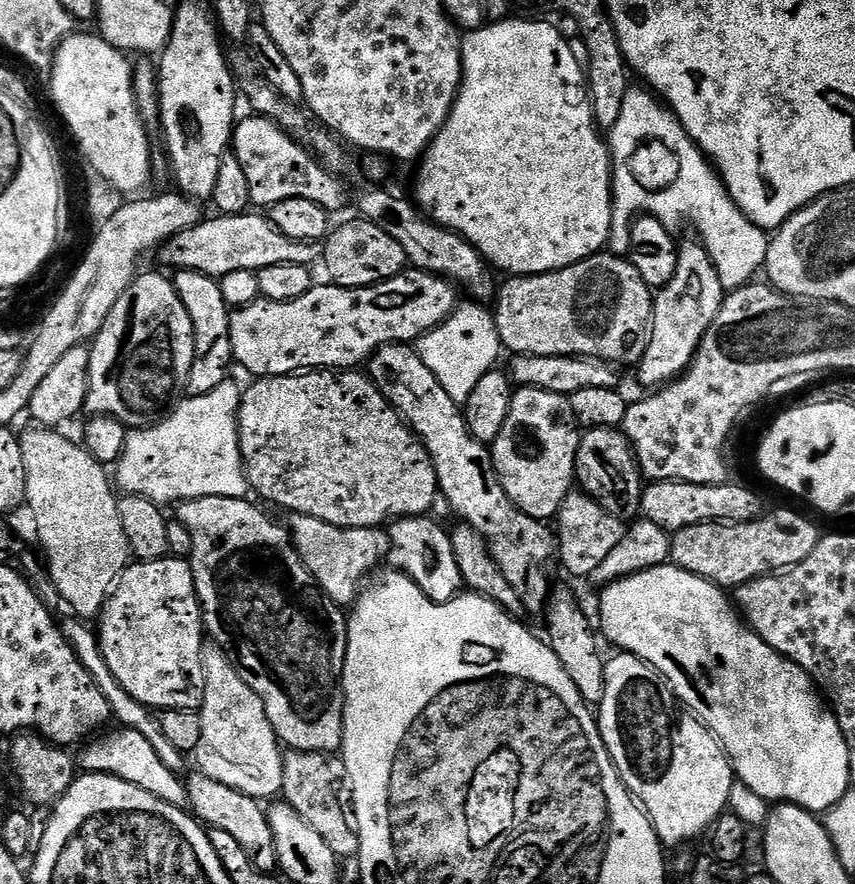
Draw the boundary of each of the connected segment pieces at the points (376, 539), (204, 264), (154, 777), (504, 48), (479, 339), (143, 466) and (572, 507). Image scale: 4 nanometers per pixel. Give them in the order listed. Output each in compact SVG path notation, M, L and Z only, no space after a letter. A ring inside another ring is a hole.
M293 515L291 520L292 547L316 577L320 588L335 604L351 605L362 591L364 575L374 571L380 560L382 564L385 559L387 533L380 528L339 528L309 516Z
M213 215L213 220L201 219L198 226L190 230L182 230L174 238L170 238L159 249L158 257L172 270L194 270L198 274L206 274L213 278L221 278L234 271L250 271L258 273L266 266L278 266L286 262L315 265L318 260L318 248L315 243L306 240L286 238L278 226L274 226L267 215L252 216Z
M117 728L114 732L101 733L83 745L77 753L77 767L89 775L110 775L119 780L130 782L150 794L154 794L160 801L173 805L178 809L189 811L192 803L189 800L188 789L185 783L180 780L179 775L163 766L161 758L154 751L142 734L132 729Z
M509 18L499 22L485 23L482 28L473 28L463 37L460 49L464 59L464 77L460 79L460 92L452 104L450 114L442 130L429 144L427 152L419 161L420 173L416 176L415 203L428 219L444 228L464 236L478 249L493 269L508 272L509 277L523 278L541 276L543 272L557 272L574 262L605 251L608 235L612 229L612 158L609 145L596 126L592 113L592 97L588 90L586 68L577 49L568 45L568 40L544 18Z
M464 303L414 344L422 362L430 366L430 374L434 374L438 382L442 382L446 394L450 394L450 398L454 398L461 406L467 405L470 390L478 386L478 381L497 367L496 359L499 358L500 352L502 353L495 315L489 309L487 312L483 303Z
M225 382L205 396L188 396L181 399L164 419L154 426L131 429L126 438L126 446L114 465L114 480L119 491L130 496L145 496L161 506L176 506L186 500L215 496L245 499L250 489L248 475L244 473L244 459L240 453L240 431L236 421L242 388L241 385L232 383Z
M579 490L569 492L562 502L560 512L554 518L555 527L558 529L558 560L564 563L564 568L572 576L591 577L592 572L622 542L626 531L625 521L614 518L598 502L594 502L589 496ZM560 527L560 532L559 528Z

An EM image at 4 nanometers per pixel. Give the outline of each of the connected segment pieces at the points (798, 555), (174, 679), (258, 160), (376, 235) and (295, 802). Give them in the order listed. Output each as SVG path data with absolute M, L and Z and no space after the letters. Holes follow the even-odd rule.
M788 508L767 512L744 524L695 524L684 528L672 536L671 563L690 574L710 580L717 586L725 586L724 584L739 586L758 576L767 576L794 567L798 562L802 562L802 558L808 557L810 550L814 550L814 546L820 541L821 529L816 529L806 517L799 516Z
M165 558L162 560L145 560L143 562L129 563L124 573L116 581L108 601L100 611L98 617L98 635L100 638L100 649L102 658L106 658L106 666L110 666L110 674L118 678L122 690L130 694L138 702L142 702L150 710L163 710L165 708L195 708L199 709L204 701L204 667L202 666L202 650L206 643L206 633L204 631L204 617L200 611L200 599L196 596L196 583L192 573L192 565L184 558Z
M248 114L242 120L233 127L230 152L246 170L250 198L255 207L260 207L257 209L267 210L278 202L286 202L286 198L306 198L329 210L343 206L344 184L336 177L339 175L325 168L300 141L292 139L265 116Z
M359 218L348 220L329 231L322 244L322 264L328 271L327 279L340 288L369 288L400 275L409 267L401 244L390 238L374 222ZM324 247L324 248L323 248Z
M289 751L284 757L282 770L283 803L289 804L334 850L339 858L360 855L360 836L354 827L354 816L346 803L345 788L348 784L348 771L339 755L327 752L294 752Z

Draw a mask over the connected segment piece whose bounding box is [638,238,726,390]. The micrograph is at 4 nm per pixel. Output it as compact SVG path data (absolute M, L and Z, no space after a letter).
M691 238L679 245L678 266L674 278L655 293L652 302L652 333L646 354L638 365L640 384L644 390L659 390L684 375L696 356L698 346L710 330L710 322L718 318L726 289L718 278L718 270L699 239Z

